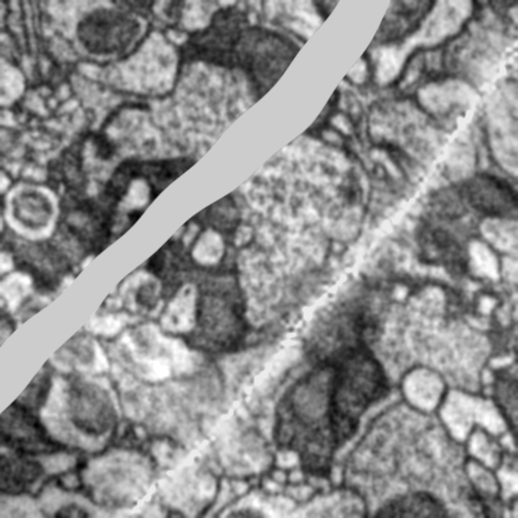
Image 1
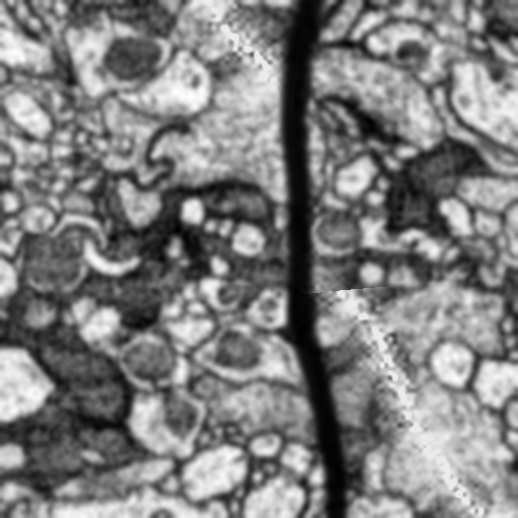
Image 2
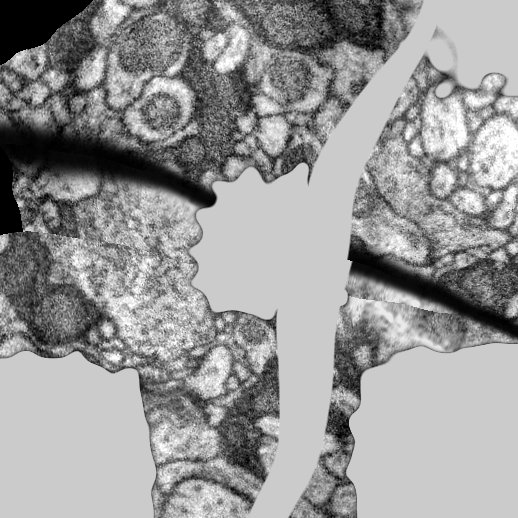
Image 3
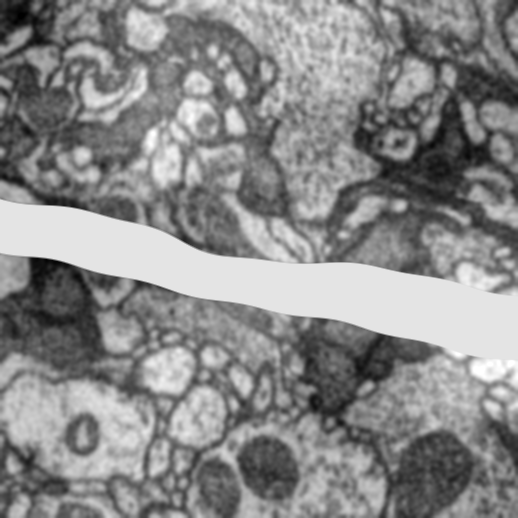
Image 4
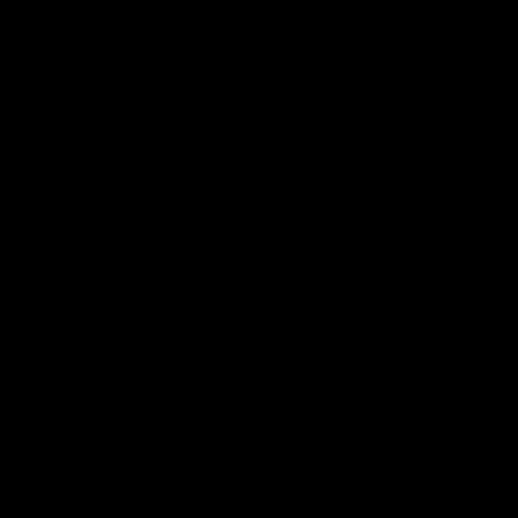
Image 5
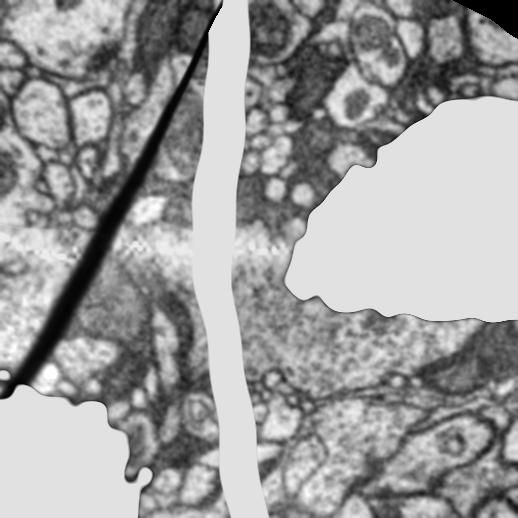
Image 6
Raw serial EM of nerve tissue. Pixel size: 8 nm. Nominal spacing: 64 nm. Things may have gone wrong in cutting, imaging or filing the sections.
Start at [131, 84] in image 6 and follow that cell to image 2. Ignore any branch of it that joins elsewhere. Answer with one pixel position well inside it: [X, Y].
[166, 422]

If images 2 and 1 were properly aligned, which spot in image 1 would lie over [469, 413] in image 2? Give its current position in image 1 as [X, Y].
[436, 440]

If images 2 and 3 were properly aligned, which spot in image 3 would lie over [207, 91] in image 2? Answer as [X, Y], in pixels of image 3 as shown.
[85, 197]

